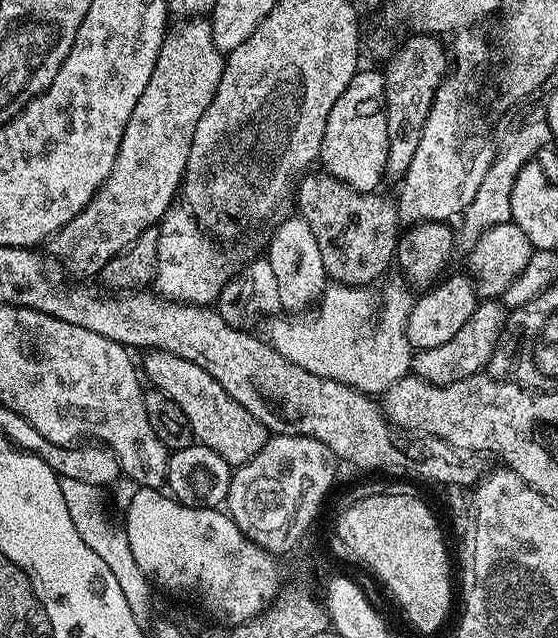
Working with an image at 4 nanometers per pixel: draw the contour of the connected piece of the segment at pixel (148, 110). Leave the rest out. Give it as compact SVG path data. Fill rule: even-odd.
M185 18L166 31L165 41L161 47L159 58L155 62L155 70L151 74L151 82L147 82L147 90L135 102L135 110L131 110L131 118L127 122L127 130L123 130L123 142L119 142L119 154L107 182L87 202L87 206L67 226L58 230L52 237L51 249L54 257L63 261L64 267L77 278L93 278L126 248L143 230L160 225L166 212L174 207L173 195L178 195L181 182L185 178L187 158L191 154L191 142L195 138L195 126L199 126L199 118L211 106L215 98L215 90L219 90L219 78L223 78L225 56L213 41L213 25L205 18Z

